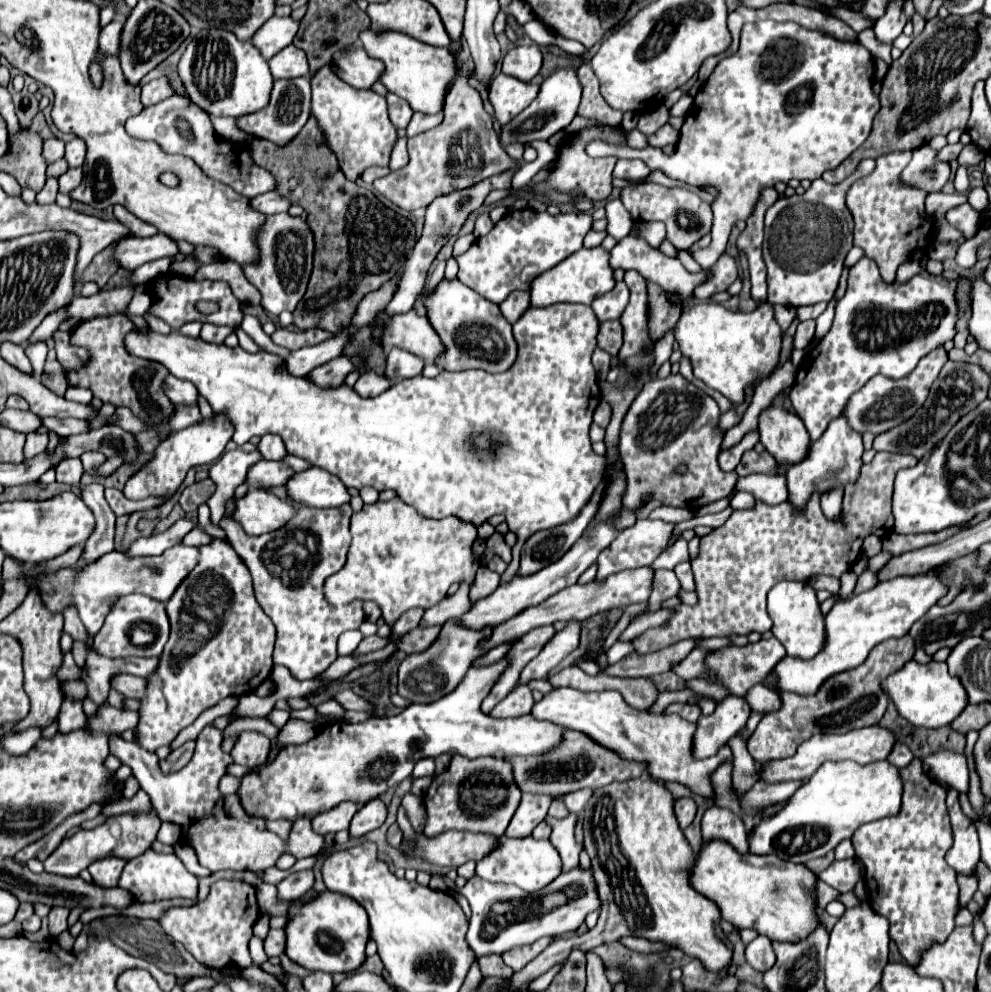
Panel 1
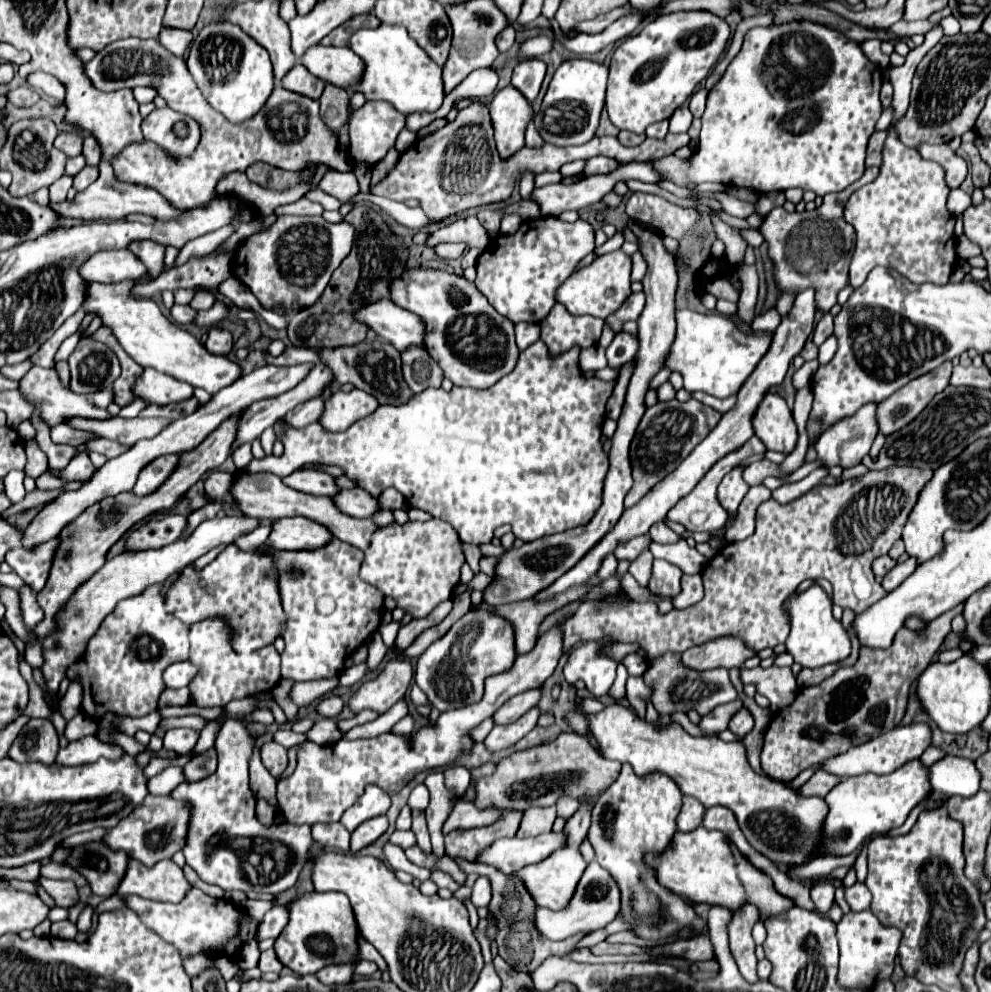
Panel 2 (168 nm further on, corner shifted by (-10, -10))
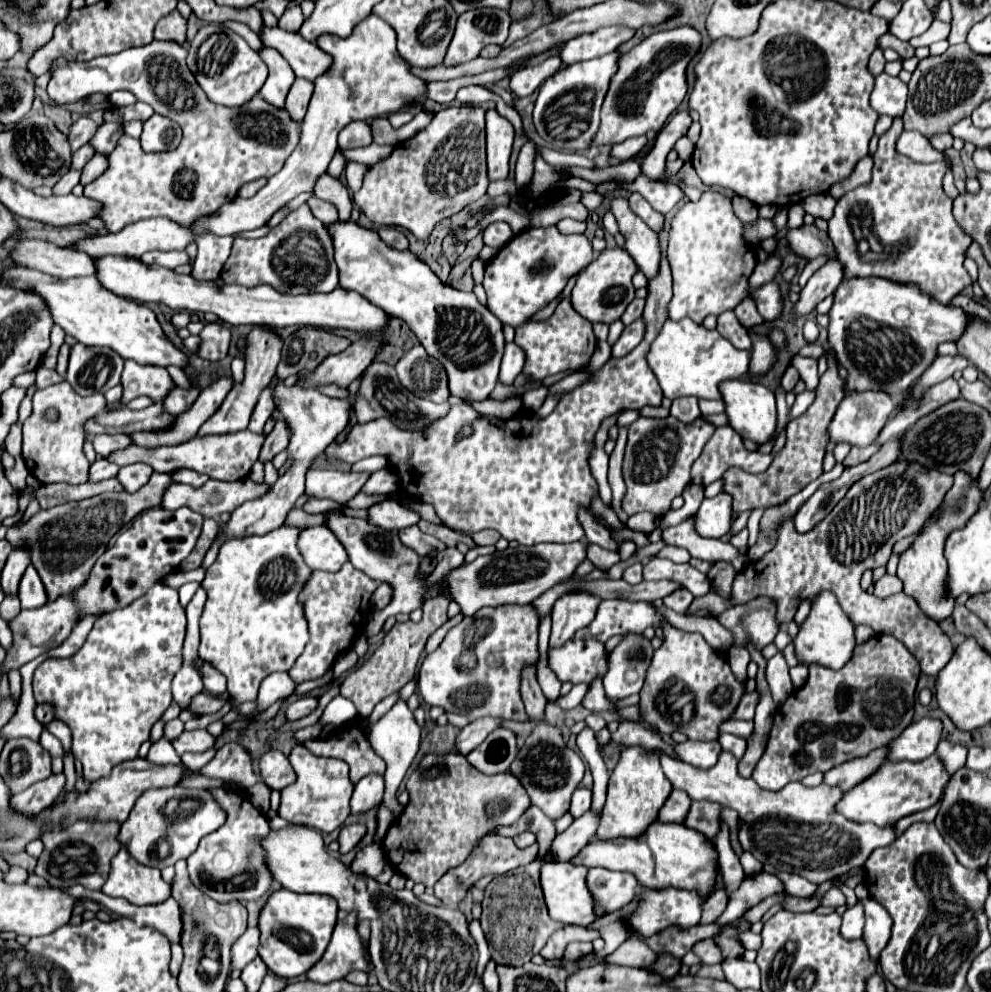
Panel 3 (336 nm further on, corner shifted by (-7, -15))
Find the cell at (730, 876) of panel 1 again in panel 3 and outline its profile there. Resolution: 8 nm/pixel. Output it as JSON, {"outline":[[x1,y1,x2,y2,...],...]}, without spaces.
{"outline":[[653,821,645,833,639,837,617,837,611,841,595,839,587,847,583,847,569,863,585,865,585,867,603,867,609,871,629,871,637,877,643,887,699,887,699,891,707,891,711,887,711,879,715,877,717,851,707,843,707,837,683,827,681,823,657,823]]}

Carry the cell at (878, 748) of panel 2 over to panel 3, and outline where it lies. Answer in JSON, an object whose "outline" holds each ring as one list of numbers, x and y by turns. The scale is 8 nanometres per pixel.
{"outline":[[923,717,917,723,911,723,903,735,889,745,889,761,891,759,907,759,907,761,921,761,935,753,937,743,941,739,943,723,939,719]]}

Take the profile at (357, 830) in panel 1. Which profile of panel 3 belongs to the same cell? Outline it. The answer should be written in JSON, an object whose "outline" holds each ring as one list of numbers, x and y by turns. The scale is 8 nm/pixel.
{"outline":[[355,823,355,825,343,825,341,827,341,833,339,833,339,851,341,853,349,853,357,843,359,839,365,835,365,825,361,823]]}

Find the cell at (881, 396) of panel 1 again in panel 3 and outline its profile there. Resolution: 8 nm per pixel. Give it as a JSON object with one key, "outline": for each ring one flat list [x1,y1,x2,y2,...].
{"outline":[[941,355,933,361,933,365,921,375,915,391,913,391,913,399,919,399,919,395,923,393,923,389,941,383,943,379,949,379,955,371,963,371,967,365,971,365,971,361,963,355]]}

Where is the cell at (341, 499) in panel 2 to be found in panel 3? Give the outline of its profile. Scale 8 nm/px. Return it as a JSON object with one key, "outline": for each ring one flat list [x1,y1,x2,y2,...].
{"outline":[[395,499,381,501,381,503,377,503,369,509,369,521,375,523,377,527,383,527,383,529,389,529,389,531,417,525,419,519,421,517,419,517,417,511,409,509,407,505,395,501]]}

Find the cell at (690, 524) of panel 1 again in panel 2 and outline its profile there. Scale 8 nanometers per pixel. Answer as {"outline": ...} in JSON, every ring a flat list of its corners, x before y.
{"outline":[[654,560,654,576,650,580,650,590,666,596,680,594,680,578,682,570,676,564,670,564,666,560]]}

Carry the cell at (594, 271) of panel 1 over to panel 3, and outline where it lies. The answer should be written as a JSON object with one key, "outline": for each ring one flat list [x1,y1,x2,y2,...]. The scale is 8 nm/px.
{"outline":[[613,247,613,249,603,249,595,261,591,261,579,275,577,283,571,293,571,303,579,315,589,319,591,323,601,321,601,323,613,323,617,321,627,305,635,299,635,287,631,283,631,277,637,273,635,261,631,255,627,255,625,249]]}

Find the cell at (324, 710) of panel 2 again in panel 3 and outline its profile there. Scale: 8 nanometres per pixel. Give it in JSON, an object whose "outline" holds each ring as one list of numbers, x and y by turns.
{"outline":[[301,697,301,699,297,699,297,701,293,701,285,707,285,719,287,721,297,721,297,719,309,715,315,707,317,707,315,697]]}

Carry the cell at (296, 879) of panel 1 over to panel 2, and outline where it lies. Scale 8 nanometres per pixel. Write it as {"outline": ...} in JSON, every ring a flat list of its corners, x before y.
{"outline":[[282,904,282,906,274,906,262,920,262,926,260,926,260,940,266,940,266,938,278,938,278,934,284,930,288,922,288,904]]}

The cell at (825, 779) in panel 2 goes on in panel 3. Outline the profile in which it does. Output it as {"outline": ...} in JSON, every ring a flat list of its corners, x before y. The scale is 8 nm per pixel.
{"outline":[[881,747,881,749,867,753,865,757,857,757,857,759,851,759,851,761,839,765,839,767,833,767,831,771,825,773,823,783,825,785,839,785,843,791,849,791,855,785,859,785,863,779,873,775,885,763,887,751,889,751,889,747]]}

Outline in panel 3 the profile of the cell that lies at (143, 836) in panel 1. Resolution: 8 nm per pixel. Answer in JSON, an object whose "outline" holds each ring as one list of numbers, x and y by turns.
{"outline":[[171,787,143,791,129,817,121,823,119,841,139,863,163,869,167,865,175,865,179,859,187,859,197,849,199,841,217,831,225,819,227,813,207,789]]}

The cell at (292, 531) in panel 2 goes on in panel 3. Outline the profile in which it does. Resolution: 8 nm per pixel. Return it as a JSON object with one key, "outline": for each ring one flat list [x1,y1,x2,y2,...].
{"outline":[[327,525,307,527,303,535,299,535,299,549,305,563,317,571,339,571,341,565,349,561,345,547]]}

